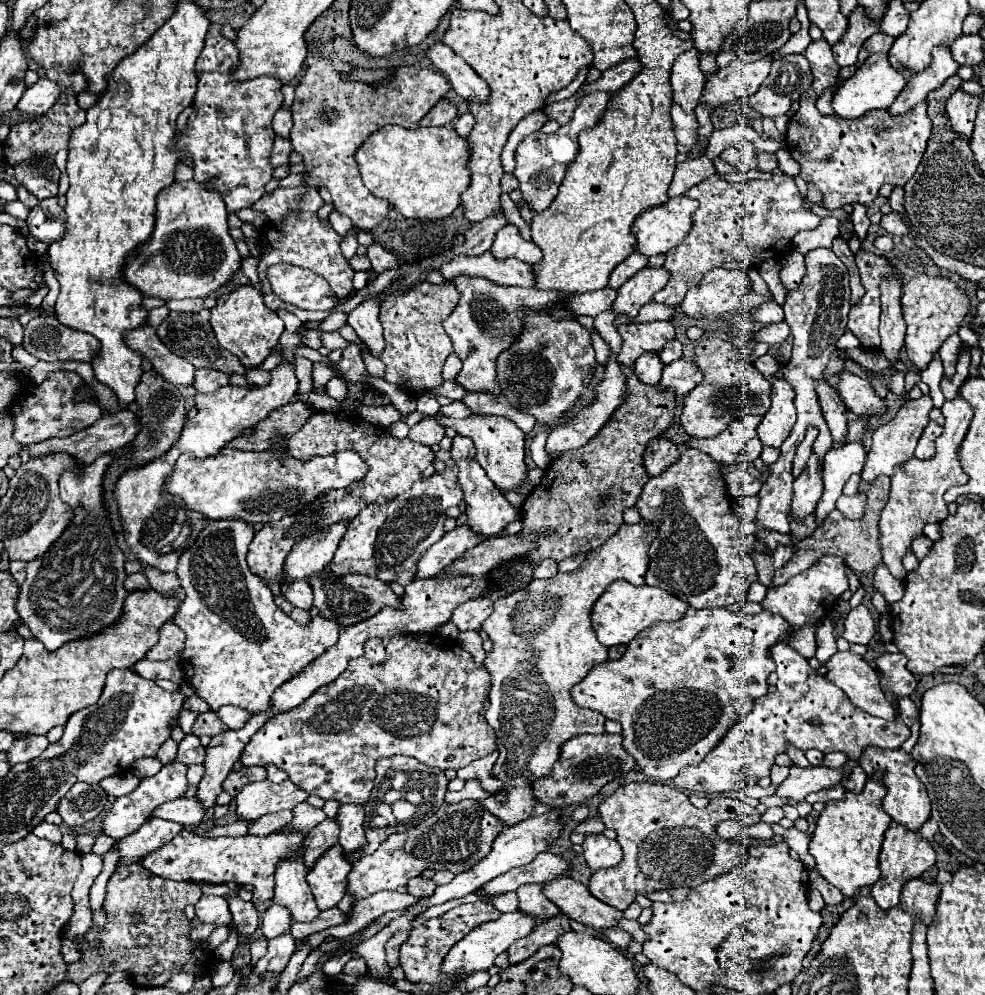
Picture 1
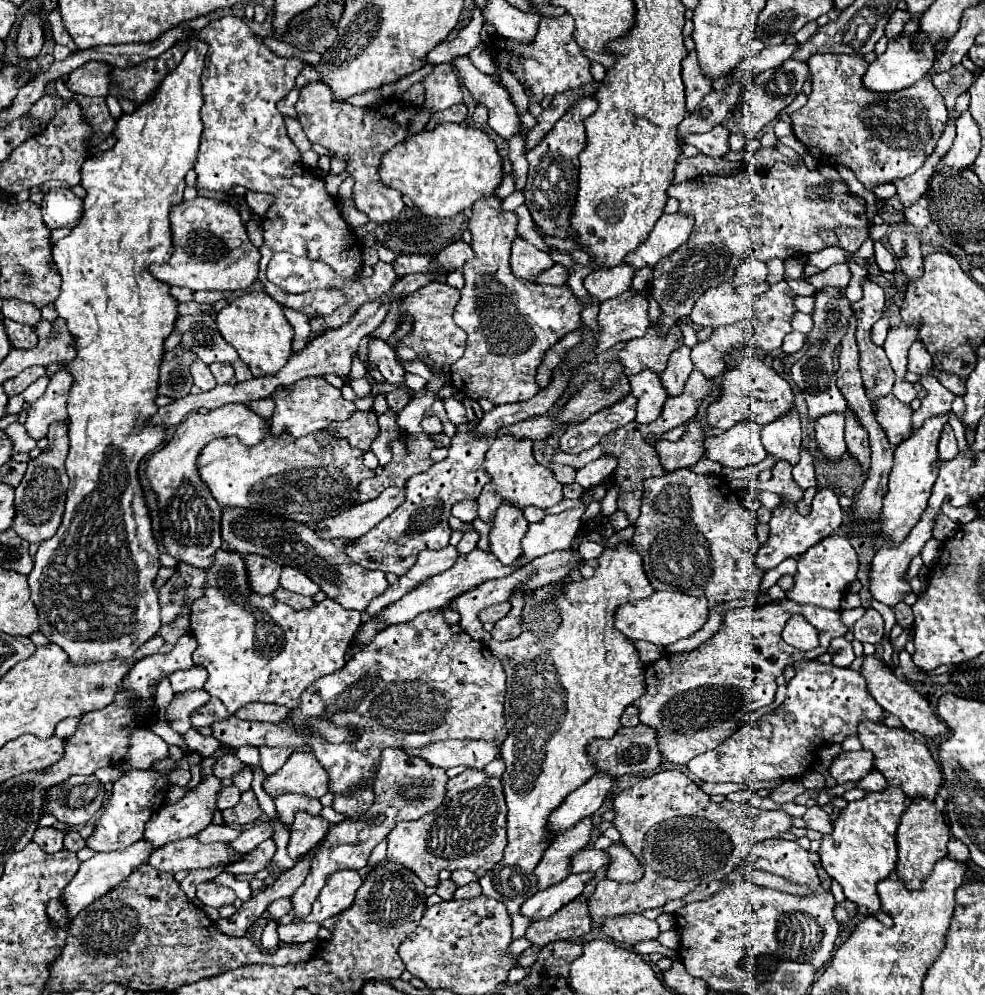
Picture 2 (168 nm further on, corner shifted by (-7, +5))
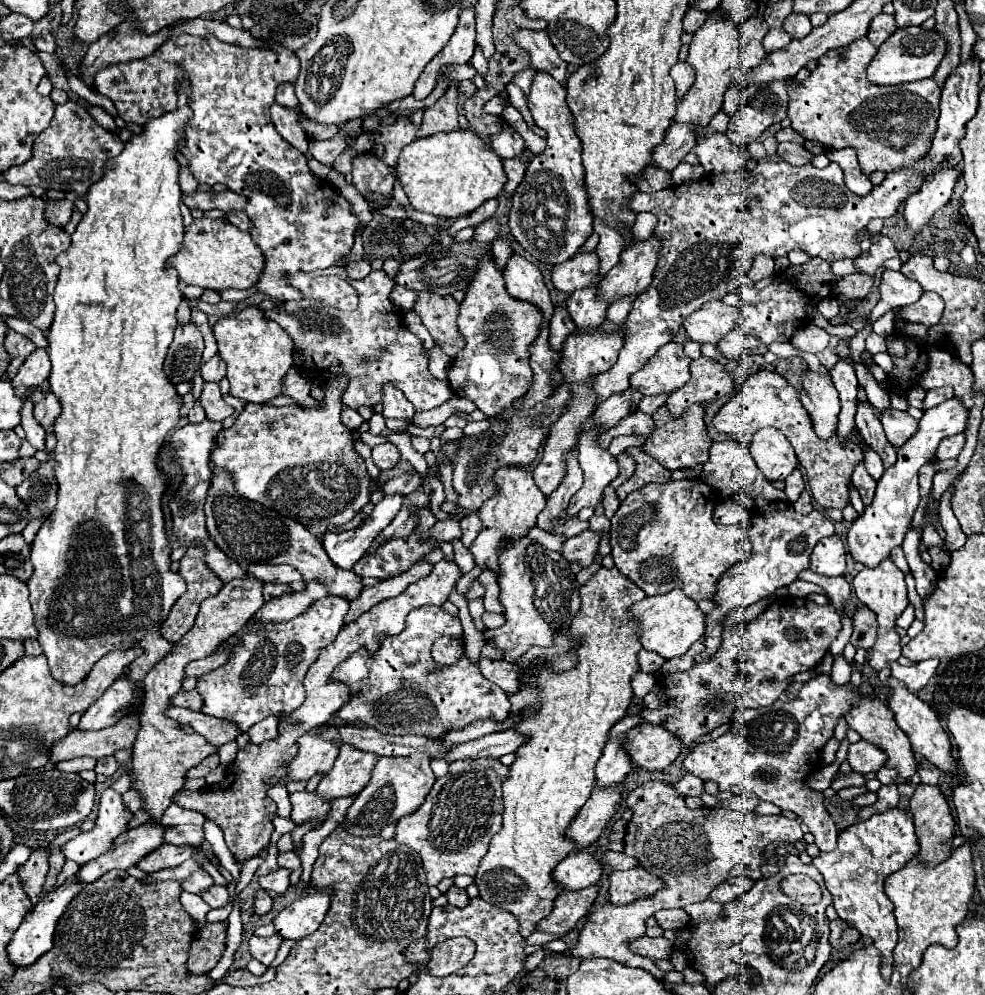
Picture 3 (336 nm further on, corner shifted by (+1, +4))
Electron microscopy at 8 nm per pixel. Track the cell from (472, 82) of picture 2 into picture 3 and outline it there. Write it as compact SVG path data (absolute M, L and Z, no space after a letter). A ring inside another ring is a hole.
M501 121L501 131L491 137L491 143L489 143L489 145L491 145L491 149L493 149L501 159L511 159L511 157L523 153L523 147L525 147L521 135L519 135L509 123L505 125L503 121Z

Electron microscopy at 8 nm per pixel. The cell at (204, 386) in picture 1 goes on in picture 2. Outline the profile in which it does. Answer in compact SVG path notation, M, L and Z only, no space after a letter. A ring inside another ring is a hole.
M217 362L217 364L211 364L209 368L211 368L217 384L227 384L227 382L233 378L233 368L231 368L231 364L219 364L219 362Z

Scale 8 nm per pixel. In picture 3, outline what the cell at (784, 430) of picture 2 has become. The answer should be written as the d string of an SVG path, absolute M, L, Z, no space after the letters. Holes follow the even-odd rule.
M773 427L761 429L753 435L751 455L769 481L785 479L797 467L797 457L789 439Z

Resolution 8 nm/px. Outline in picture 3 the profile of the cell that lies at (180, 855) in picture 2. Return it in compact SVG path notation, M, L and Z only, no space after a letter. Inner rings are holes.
M163 843L163 847L157 847L155 851L151 851L147 857L143 857L137 867L141 871L147 873L155 873L161 869L169 869L169 867L177 867L183 861L191 859L199 849L189 847L189 845L167 845Z

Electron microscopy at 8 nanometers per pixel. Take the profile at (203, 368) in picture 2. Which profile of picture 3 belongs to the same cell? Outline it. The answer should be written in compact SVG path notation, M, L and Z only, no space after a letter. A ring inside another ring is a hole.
M203 383L203 391L201 391L201 397L199 397L205 413L209 419L215 419L215 421L223 421L227 417L231 417L235 413L233 407L229 407L223 397L221 397L221 391L219 391L219 385L215 383Z

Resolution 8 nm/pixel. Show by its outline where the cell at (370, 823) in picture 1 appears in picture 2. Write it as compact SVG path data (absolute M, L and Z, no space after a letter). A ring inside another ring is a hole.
M385 748L381 758L379 758L379 774L377 774L377 780L375 780L375 786L373 786L373 790L375 790L373 806L367 812L363 812L357 820L345 818L343 822L331 826L331 830L325 836L325 840L319 842L317 854L315 854L315 862L311 862L311 870L307 874L303 886L299 886L297 892L291 898L293 908L297 910L297 918L299 916L307 916L311 912L311 904L315 902L315 898L321 892L321 888L325 886L325 880L333 872L343 870L343 868L361 872L367 866L367 860L369 860L369 854L373 852L373 848L391 832L391 828L397 822L401 822L401 820L417 820L425 812L435 810L443 802L447 780L449 778L447 778L443 768L429 766L423 758L407 756L399 748ZM409 788L421 788L421 794L405 796L403 790L409 790ZM425 804L427 804L427 810L425 810Z

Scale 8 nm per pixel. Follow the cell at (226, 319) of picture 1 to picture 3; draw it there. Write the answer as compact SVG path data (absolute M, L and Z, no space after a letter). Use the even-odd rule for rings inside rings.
M249 305L231 317L221 317L213 325L213 335L219 345L219 357L227 363L227 379L233 397L249 403L265 403L281 395L279 381L293 365L293 343L279 323L267 319L265 311L257 305Z

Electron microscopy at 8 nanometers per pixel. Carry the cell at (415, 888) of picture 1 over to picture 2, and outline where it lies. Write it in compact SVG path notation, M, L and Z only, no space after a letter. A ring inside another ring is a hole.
M447 880L447 882L439 882L439 884L437 884L437 894L439 894L443 900L451 900L457 888L459 888L459 886L457 886L453 880Z

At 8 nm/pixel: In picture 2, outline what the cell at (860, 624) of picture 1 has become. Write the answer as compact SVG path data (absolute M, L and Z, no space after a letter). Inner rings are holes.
M867 608L865 614L855 622L853 626L853 634L855 640L859 642L869 642L869 644L877 644L881 642L885 630L883 630L883 618L875 608Z

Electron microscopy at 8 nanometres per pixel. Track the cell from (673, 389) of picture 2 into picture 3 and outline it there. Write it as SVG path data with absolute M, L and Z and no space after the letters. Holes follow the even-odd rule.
M659 393L659 395L651 395L651 397L643 397L643 399L639 401L639 409L643 409L643 411L649 413L649 415L653 415L659 407L665 405L667 397L669 397L667 393Z

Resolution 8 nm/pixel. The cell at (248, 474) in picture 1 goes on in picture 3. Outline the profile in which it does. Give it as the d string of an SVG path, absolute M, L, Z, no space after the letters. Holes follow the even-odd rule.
M345 375L325 383L325 405L321 409L301 407L269 407L247 403L237 421L229 429L217 435L217 445L211 451L211 463L225 469L233 477L235 491L255 503L275 509L283 517L291 517L307 527L313 525L343 525L355 517L355 513L369 501L369 475L363 457L353 449L349 429L341 423L339 413L343 409L343 393L349 385Z

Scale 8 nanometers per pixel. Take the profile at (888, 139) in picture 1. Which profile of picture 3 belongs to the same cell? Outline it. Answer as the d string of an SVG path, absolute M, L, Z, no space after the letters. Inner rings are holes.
M859 39L859 43L851 43L843 51L831 51L831 55L823 55L817 61L817 67L811 75L799 83L789 87L789 109L787 117L791 119L791 127L795 133L805 137L807 141L817 141L825 149L843 149L853 147L859 157L861 171L869 177L875 171L901 171L913 167L921 157L931 149L931 135L935 135L937 119L939 119L939 87L933 79L913 81L909 85L899 87L879 87L867 81L865 67L875 55L875 47L867 39Z

